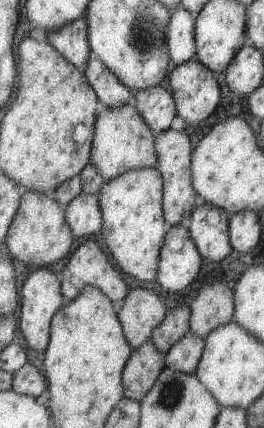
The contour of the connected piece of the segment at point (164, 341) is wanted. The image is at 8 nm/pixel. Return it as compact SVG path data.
M177 305L170 309L159 325L152 331L150 340L163 355L173 344L190 330L190 306Z

